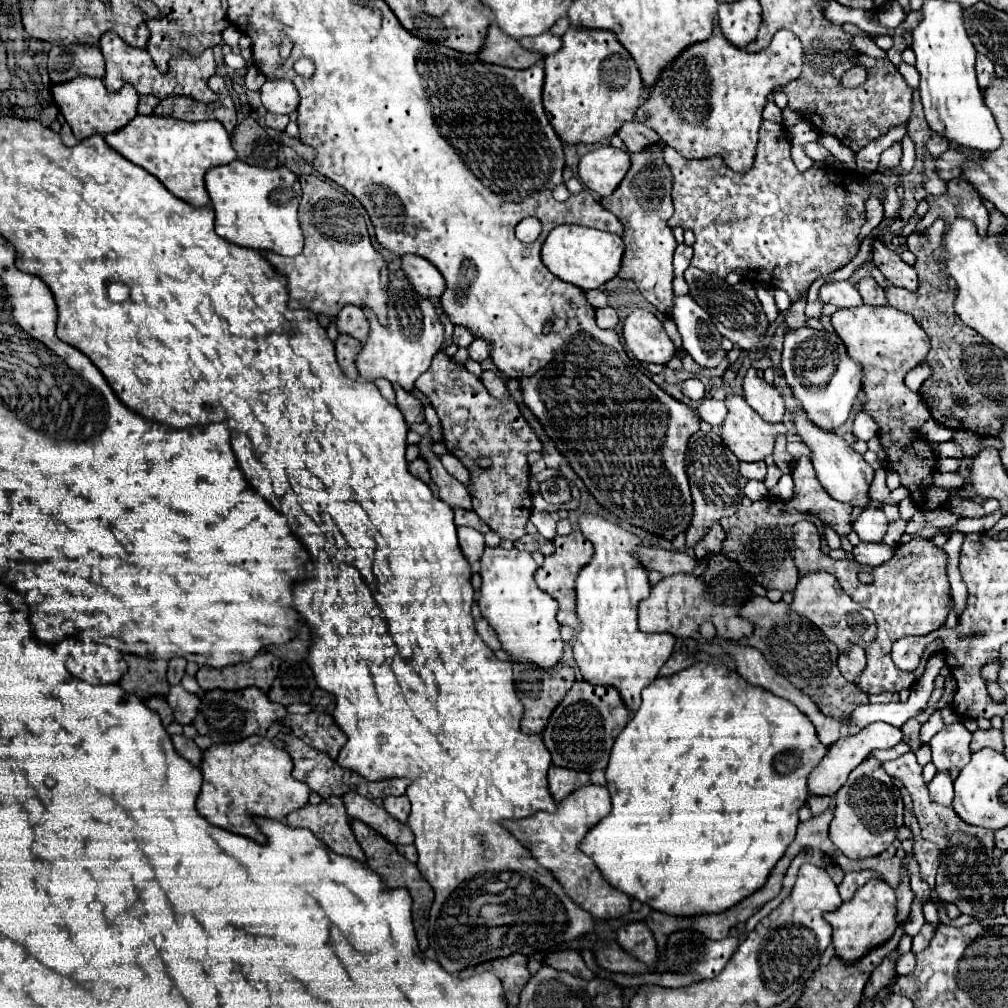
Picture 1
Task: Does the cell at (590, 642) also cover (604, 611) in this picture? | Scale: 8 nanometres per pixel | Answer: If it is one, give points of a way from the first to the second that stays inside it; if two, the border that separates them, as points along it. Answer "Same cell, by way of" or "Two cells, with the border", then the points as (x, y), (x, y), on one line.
Same cell, by way of (594, 637), (594, 626)

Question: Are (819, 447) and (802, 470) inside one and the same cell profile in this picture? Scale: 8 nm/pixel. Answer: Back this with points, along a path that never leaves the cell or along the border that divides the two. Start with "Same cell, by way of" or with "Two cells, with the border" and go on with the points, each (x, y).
Two cells, with the border (809, 456), (816, 476), (820, 484), (828, 491), (828, 494), (834, 500), (852, 503), (853, 507)

